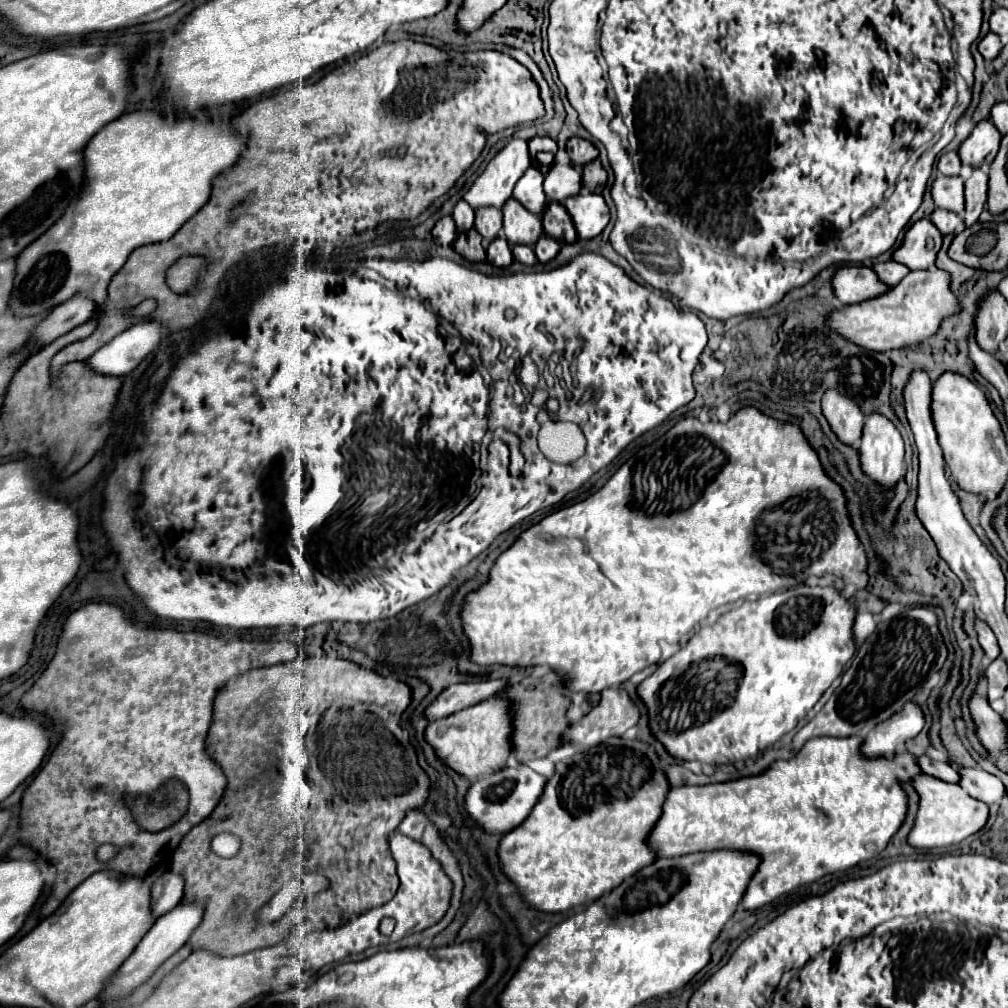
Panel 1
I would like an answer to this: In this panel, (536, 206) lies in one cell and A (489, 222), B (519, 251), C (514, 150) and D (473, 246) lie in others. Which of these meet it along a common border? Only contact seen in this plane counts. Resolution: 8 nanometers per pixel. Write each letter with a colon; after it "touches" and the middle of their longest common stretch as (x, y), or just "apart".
A: apart
B: apart
C: touches (519, 178)
D: apart

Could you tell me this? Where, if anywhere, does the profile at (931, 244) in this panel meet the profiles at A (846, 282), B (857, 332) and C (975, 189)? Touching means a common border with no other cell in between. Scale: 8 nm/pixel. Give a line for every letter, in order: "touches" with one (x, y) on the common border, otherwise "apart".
A: apart
B: touches (922, 269)
C: apart

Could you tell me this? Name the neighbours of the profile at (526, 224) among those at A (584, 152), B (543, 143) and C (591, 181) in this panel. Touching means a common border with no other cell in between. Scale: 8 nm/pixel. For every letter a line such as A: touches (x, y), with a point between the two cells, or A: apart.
A: apart
B: apart
C: apart

